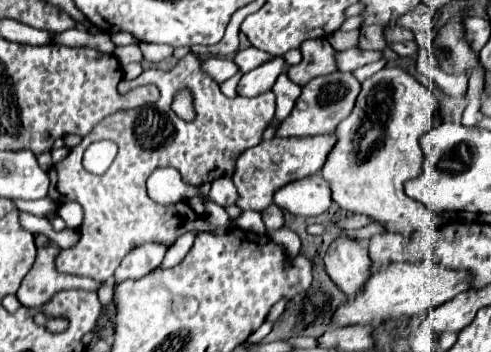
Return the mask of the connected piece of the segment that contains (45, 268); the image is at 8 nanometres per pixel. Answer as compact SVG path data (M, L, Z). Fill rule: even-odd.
M48 246L44 250L38 250L36 262L28 276L24 278L22 286L18 288L16 296L26 308L40 308L48 304L56 296L56 292L70 290L70 288L82 288L82 290L98 290L102 282L96 282L92 278L82 276L70 276L60 274L54 270L54 258L58 254L58 246Z

